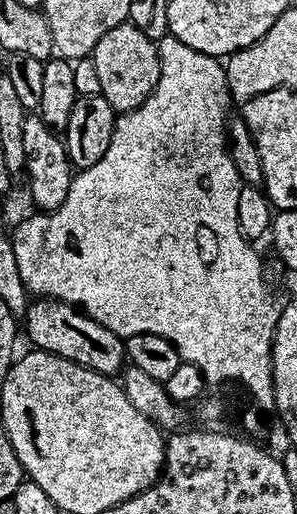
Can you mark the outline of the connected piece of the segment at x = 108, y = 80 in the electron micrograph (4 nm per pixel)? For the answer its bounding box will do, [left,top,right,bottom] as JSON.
[91,21,161,113]

